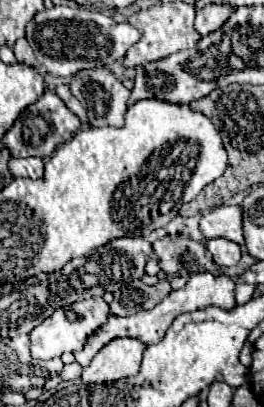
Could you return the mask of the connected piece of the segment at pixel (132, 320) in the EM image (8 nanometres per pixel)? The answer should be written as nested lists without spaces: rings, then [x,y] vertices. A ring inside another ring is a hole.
[[[196,272],[190,276],[188,284],[180,290],[172,290],[156,308],[152,310],[142,310],[134,316],[124,316],[124,318],[118,318],[118,316],[110,316],[108,322],[104,326],[100,326],[86,342],[84,350],[82,352],[76,352],[76,362],[80,366],[88,366],[90,360],[98,354],[98,350],[102,346],[106,346],[110,340],[114,338],[136,338],[140,340],[142,344],[150,346],[150,344],[158,344],[166,332],[166,328],[174,322],[174,318],[178,314],[184,314],[184,312],[194,312],[194,310],[204,310],[208,306],[218,306],[222,310],[232,310],[236,306],[236,298],[234,298],[234,290],[236,290],[236,280],[232,276],[226,276],[226,274],[212,274],[212,272]]]

